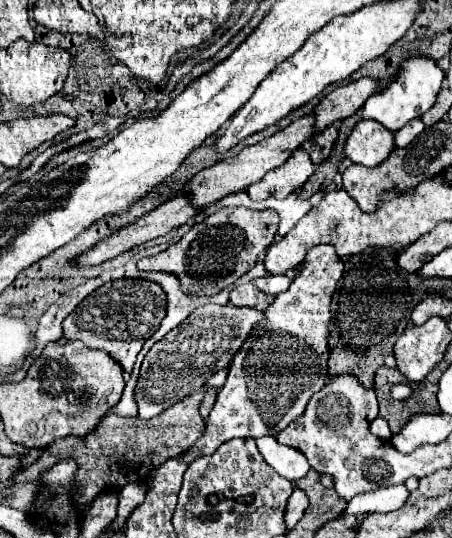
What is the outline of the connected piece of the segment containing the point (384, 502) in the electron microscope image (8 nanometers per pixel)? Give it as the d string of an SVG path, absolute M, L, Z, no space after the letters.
M404 483L376 489L370 493L360 493L348 501L346 515L368 515L368 513L390 513L400 509L408 499L408 489Z

